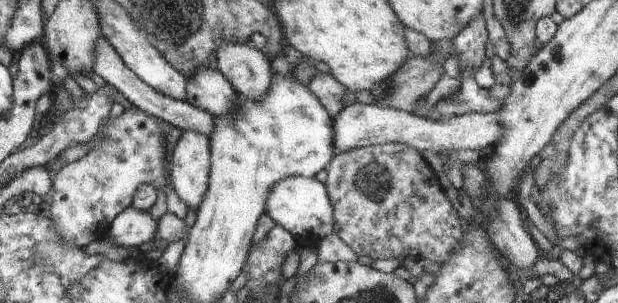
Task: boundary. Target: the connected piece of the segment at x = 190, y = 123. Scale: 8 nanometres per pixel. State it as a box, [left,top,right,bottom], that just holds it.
[95,37,214,138]

